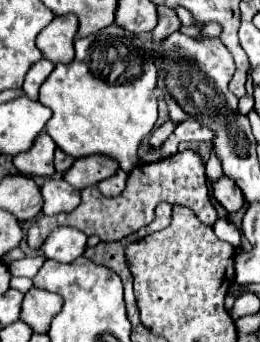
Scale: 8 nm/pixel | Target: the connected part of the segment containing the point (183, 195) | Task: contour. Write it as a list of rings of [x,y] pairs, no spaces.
[[[183,150],[159,162],[137,164],[127,178],[127,188],[115,198],[103,196],[97,190],[97,186],[83,188],[79,208],[59,216],[39,216],[27,232],[27,242],[31,248],[41,248],[41,244],[49,238],[49,234],[55,228],[63,228],[63,226],[77,228],[87,236],[99,236],[101,242],[119,242],[125,236],[135,234],[139,228],[147,226],[153,220],[153,210],[159,202],[183,204],[195,210],[199,220],[205,222],[205,226],[213,226],[217,222],[217,210],[209,196],[205,160],[201,158],[201,154],[197,154],[195,150]]]

